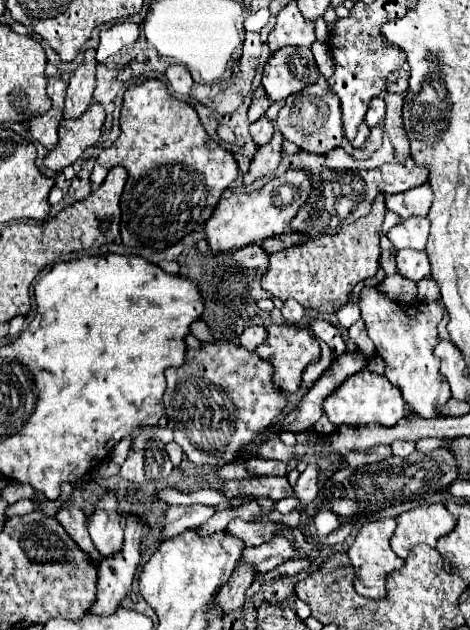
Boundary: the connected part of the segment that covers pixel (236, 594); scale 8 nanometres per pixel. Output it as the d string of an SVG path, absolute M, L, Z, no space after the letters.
M238 566L232 572L232 578L220 588L220 592L214 598L214 608L220 608L222 614L230 614L234 610L240 610L244 604L244 594L252 584L256 570L252 566Z

